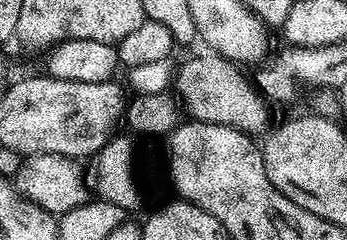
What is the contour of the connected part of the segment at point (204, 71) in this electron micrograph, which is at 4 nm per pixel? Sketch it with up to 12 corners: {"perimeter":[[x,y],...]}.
{"perimeter":[[218,54],[178,65],[192,121],[266,133],[268,101]]}

